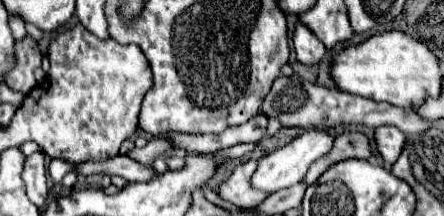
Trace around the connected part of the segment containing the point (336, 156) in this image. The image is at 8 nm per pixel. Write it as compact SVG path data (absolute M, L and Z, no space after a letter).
M343 133L343 135L335 137L333 149L309 167L309 173L305 173L303 181L307 185L313 185L319 179L319 175L323 171L327 171L331 165L335 165L343 159L369 159L369 157L371 157L371 147L369 147L369 141L367 141L365 135L361 135L361 133Z

